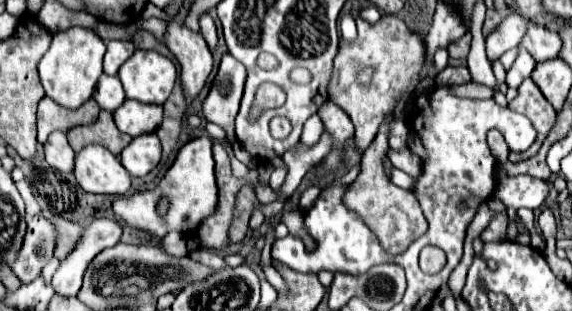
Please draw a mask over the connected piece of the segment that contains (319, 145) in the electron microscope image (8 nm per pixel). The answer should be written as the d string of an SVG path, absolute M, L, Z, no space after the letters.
M323 133L321 139L319 139L315 145L297 143L295 147L287 149L281 159L283 159L283 163L287 165L289 173L287 173L285 183L281 185L281 189L275 191L277 197L279 197L281 201L287 201L287 199L291 197L291 193L299 187L301 179L305 177L305 173L307 173L313 165L317 165L317 163L329 153L329 149L331 149L331 137L329 137L329 133Z

